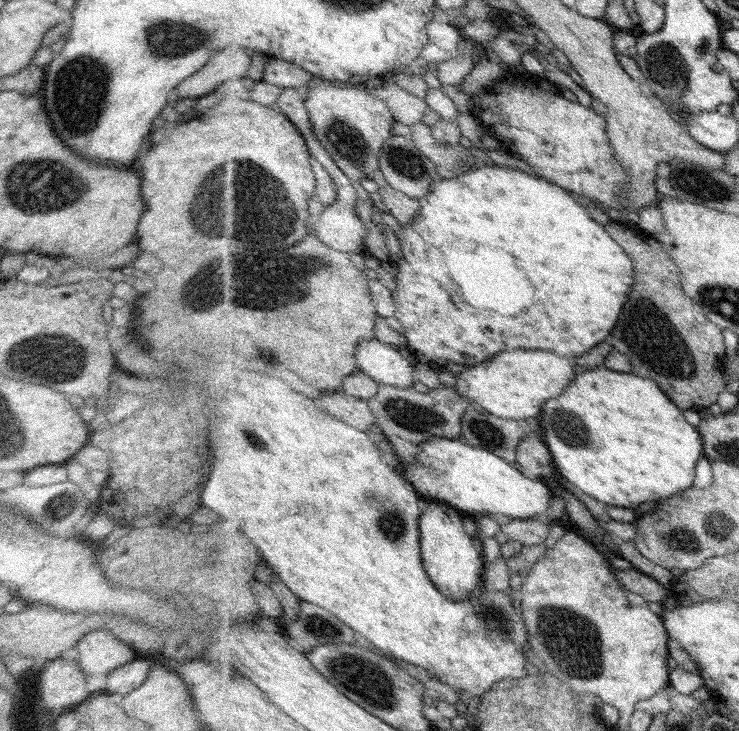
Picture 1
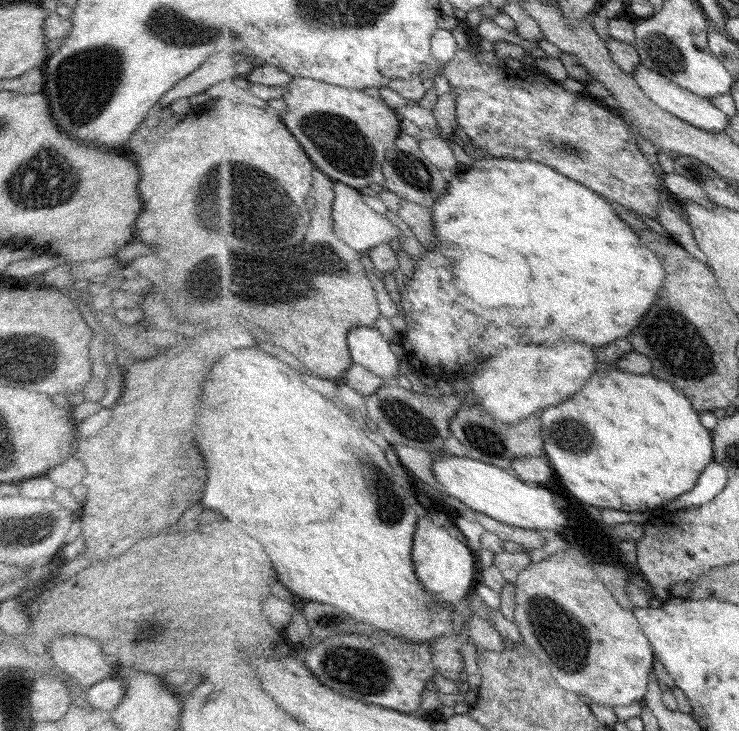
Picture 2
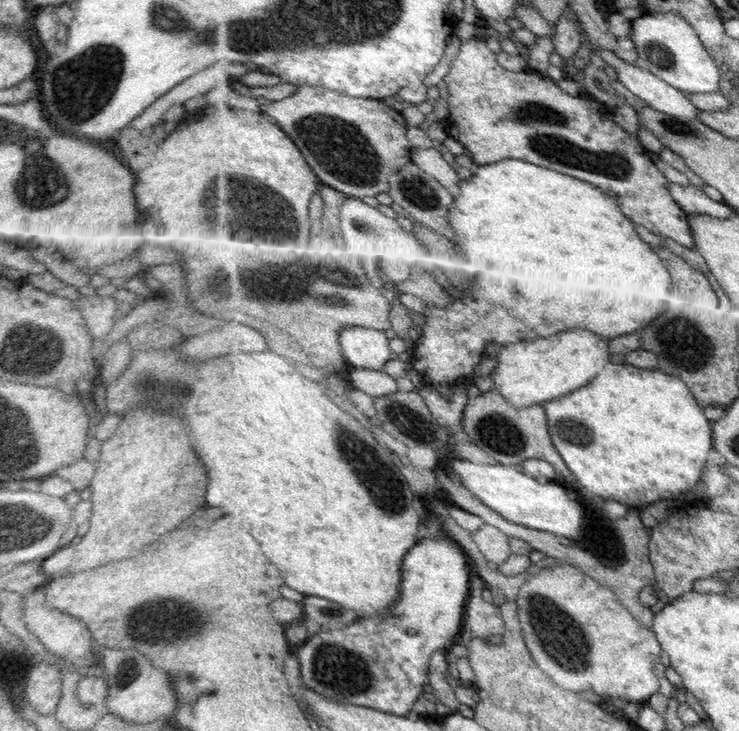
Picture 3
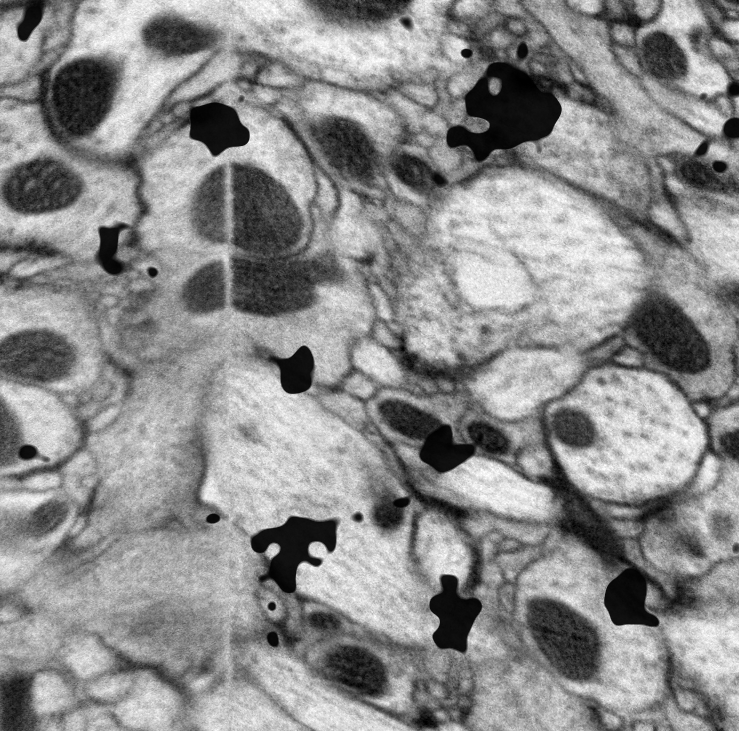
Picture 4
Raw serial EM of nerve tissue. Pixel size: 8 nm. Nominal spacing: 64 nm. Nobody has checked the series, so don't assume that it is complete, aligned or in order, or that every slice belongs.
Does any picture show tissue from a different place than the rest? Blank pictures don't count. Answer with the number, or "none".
none

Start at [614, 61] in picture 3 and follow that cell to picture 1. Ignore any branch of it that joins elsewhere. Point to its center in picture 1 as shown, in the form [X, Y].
[722, 134]

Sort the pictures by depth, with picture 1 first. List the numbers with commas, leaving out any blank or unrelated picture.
1, 4, 2, 3

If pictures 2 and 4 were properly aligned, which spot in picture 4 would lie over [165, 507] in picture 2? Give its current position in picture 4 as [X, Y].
[166, 503]

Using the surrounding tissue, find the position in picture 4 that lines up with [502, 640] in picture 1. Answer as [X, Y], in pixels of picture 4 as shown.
[493, 627]

